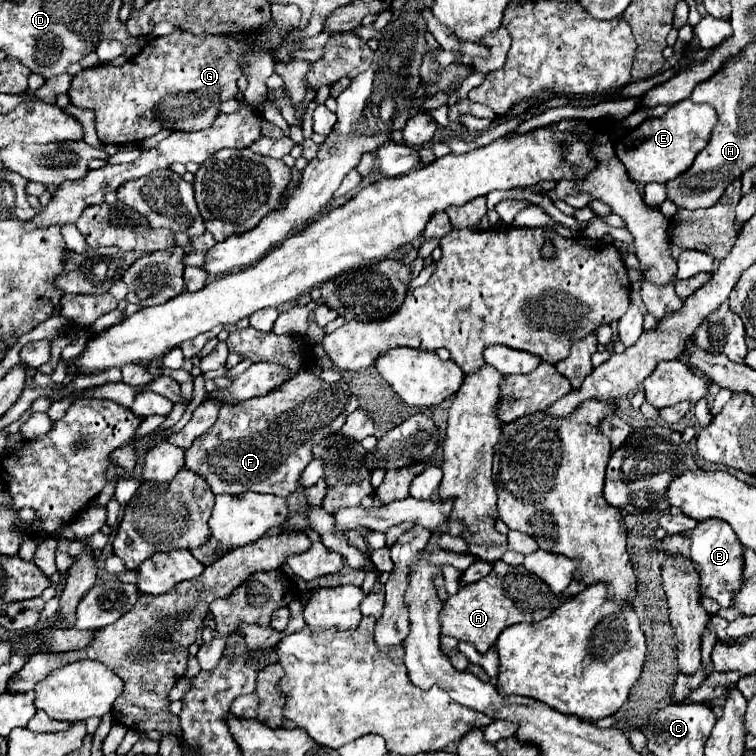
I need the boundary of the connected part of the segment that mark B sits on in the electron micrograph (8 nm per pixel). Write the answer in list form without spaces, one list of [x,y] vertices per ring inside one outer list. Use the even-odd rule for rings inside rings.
[[[704,520],[694,530],[685,532],[685,535],[674,534],[674,536],[666,536],[664,540],[660,540],[658,544],[660,552],[678,554],[678,556],[692,560],[700,574],[700,594],[710,596],[722,608],[732,606],[732,598],[744,582],[744,572],[742,572],[744,548],[740,540],[736,540],[736,534],[732,532],[732,528],[728,528],[728,524],[724,524],[724,520]],[[702,578],[704,578],[704,586],[702,586]]]

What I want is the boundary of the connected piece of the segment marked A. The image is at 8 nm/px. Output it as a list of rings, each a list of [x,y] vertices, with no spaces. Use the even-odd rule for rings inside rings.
[[[498,560],[486,578],[460,588],[444,602],[440,612],[440,626],[444,636],[468,640],[480,654],[486,654],[488,648],[496,644],[504,628],[518,622],[544,620],[550,616],[550,612],[556,610],[556,606],[560,606],[558,594],[552,594],[538,576],[532,576],[532,572],[528,572],[524,566],[510,566]]]

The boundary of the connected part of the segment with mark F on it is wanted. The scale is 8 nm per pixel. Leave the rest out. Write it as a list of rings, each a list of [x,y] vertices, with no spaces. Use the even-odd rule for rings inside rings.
[[[310,370],[284,382],[280,392],[268,392],[258,400],[224,404],[212,430],[204,432],[186,450],[186,468],[202,474],[214,494],[244,494],[248,490],[290,496],[298,490],[298,478],[312,460],[312,448],[324,434],[344,426],[348,414],[358,408],[358,398],[346,382],[328,384]]]

